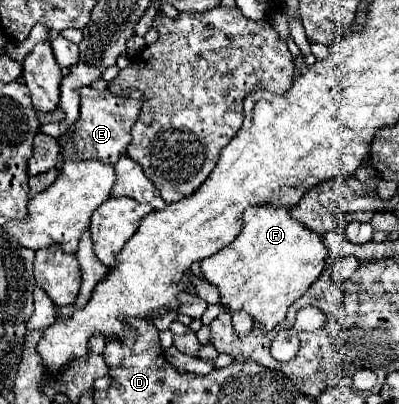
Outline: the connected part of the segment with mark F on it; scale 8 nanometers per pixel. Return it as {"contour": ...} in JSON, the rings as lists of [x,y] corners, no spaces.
{"contour":[[[263,205],[263,207],[249,207],[243,213],[243,229],[235,237],[235,243],[221,249],[213,257],[203,259],[199,265],[207,283],[219,289],[219,295],[221,295],[219,303],[227,313],[233,315],[237,311],[245,311],[251,315],[255,325],[261,325],[263,333],[269,333],[273,327],[277,327],[285,319],[287,309],[323,273],[325,259],[327,259],[327,247],[323,245],[323,239],[317,233],[307,231],[301,223],[297,223],[291,217],[289,209],[283,209],[283,207],[275,209],[275,207]]]}

